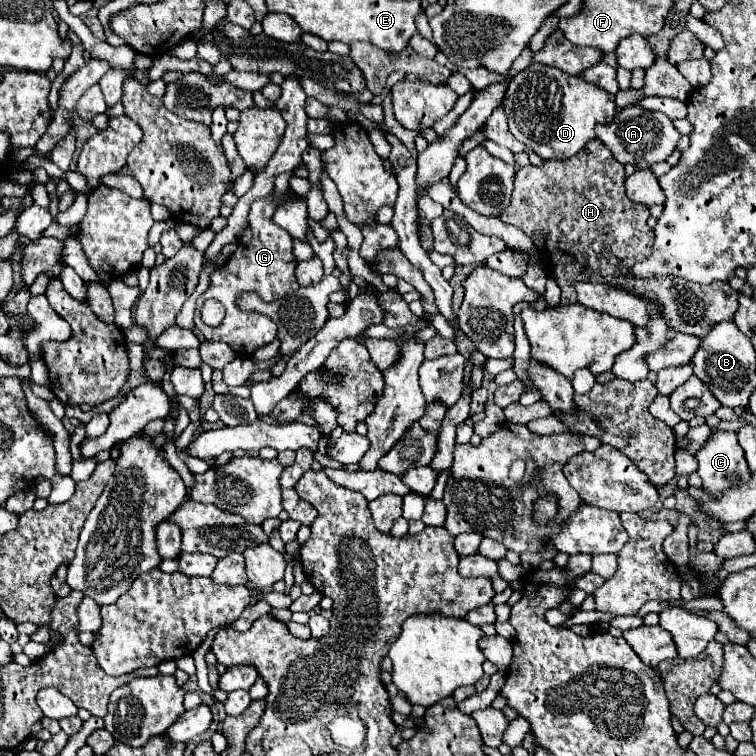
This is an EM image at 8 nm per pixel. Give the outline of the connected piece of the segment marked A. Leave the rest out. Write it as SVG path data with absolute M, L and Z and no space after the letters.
M632 105L632 107L624 107L622 111L618 111L618 115L614 117L612 123L598 127L596 137L612 151L612 155L620 163L624 163L624 165L632 163L634 167L642 169L644 165L652 167L654 163L666 161L672 155L672 151L676 149L680 133L676 131L672 121L664 113L648 111L638 105Z

